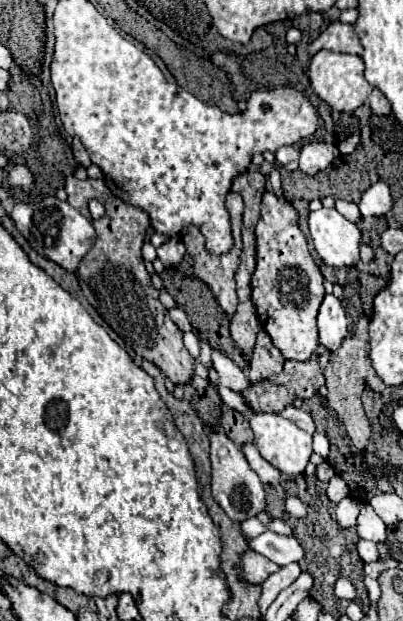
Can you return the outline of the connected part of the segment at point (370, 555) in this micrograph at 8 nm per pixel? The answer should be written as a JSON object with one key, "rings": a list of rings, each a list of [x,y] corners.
{"rings":[[[361,539],[361,541],[357,543],[357,551],[359,551],[359,557],[361,557],[365,563],[369,563],[369,561],[377,561],[377,557],[379,557],[379,553],[377,553],[377,545],[375,545],[373,541],[365,541],[365,539]]]}

